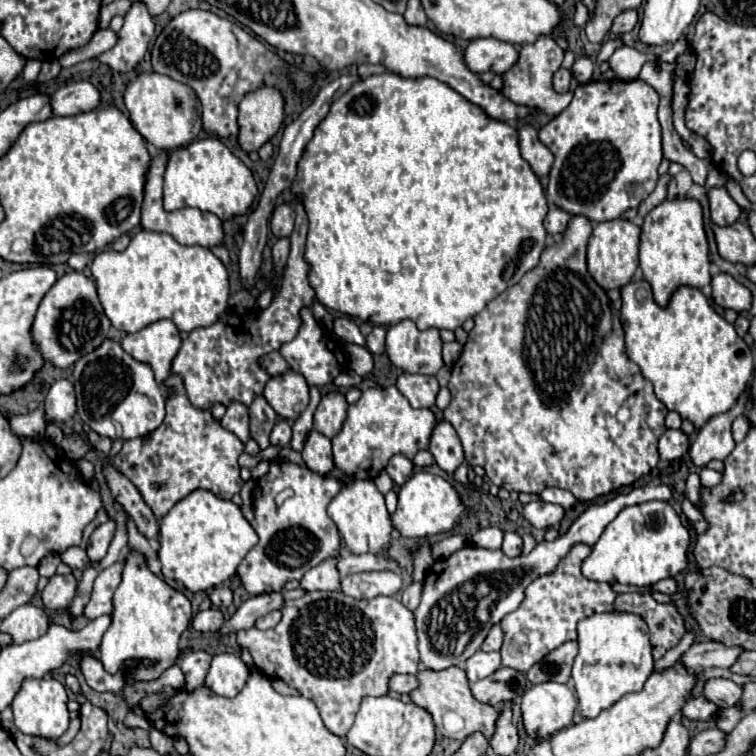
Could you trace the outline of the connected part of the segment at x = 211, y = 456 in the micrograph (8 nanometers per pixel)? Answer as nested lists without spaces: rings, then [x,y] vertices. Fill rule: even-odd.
[[[178,374],[164,380],[166,386],[166,418],[164,422],[142,438],[124,440],[122,450],[114,456],[112,466],[122,472],[142,494],[156,518],[162,518],[178,500],[190,492],[204,488],[216,496],[230,500],[242,488],[238,456],[244,444],[232,432],[224,430],[210,410],[194,408],[186,396],[184,380]],[[154,454],[160,456],[158,466],[152,462]]]

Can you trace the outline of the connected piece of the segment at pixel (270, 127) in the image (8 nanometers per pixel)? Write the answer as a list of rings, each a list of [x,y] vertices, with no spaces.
[[[264,86],[248,94],[238,106],[240,134],[238,142],[244,152],[258,150],[268,142],[284,120],[284,100],[276,88]]]

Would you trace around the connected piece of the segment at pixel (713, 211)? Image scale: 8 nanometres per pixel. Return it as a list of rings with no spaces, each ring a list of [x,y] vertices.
[[[714,186],[708,190],[708,202],[710,202],[710,218],[718,226],[730,226],[740,216],[740,206],[732,200],[726,188]]]

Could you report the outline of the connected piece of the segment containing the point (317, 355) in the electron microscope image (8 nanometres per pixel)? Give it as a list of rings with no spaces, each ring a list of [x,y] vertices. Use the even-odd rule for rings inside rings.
[[[308,308],[300,310],[300,320],[302,320],[302,326],[298,328],[296,338],[292,342],[282,344],[278,352],[284,356],[284,360],[292,370],[300,372],[306,378],[310,386],[326,386],[342,372],[342,362],[340,362],[342,348],[332,338],[328,338],[328,334],[322,330],[322,326],[316,322],[316,318]]]

